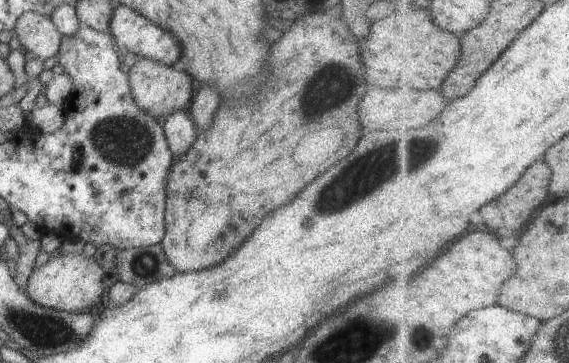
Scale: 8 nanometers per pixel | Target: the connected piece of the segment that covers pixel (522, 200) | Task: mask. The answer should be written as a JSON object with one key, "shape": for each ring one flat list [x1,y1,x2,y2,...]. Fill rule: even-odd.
{"shape":[[537,162,529,172,516,184,517,188,509,190,497,202,485,206,481,214,493,230,513,230,519,232,531,220,535,208,543,206,549,198,551,168,545,162],[505,216,505,218,503,218]]}

